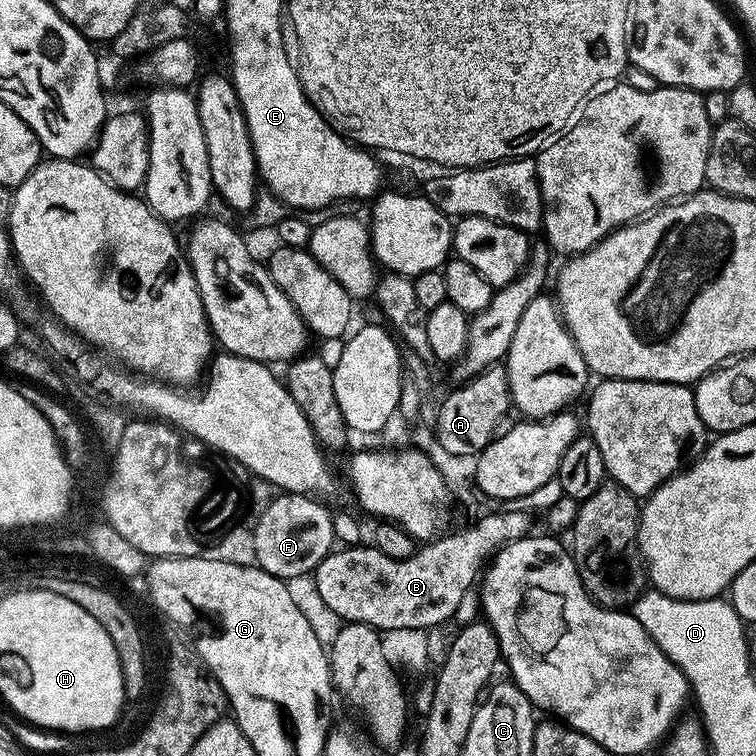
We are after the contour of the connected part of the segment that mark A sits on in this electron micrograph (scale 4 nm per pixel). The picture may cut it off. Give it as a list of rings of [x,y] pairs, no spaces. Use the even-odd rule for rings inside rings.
[[[498,363],[493,368],[487,368],[479,376],[474,376],[463,381],[461,388],[456,388],[440,404],[436,412],[436,424],[434,431],[438,442],[443,449],[453,454],[472,454],[479,456],[484,447],[494,438],[494,426],[502,417],[509,415],[512,395],[510,394],[510,382],[508,381],[508,369],[503,363]]]

